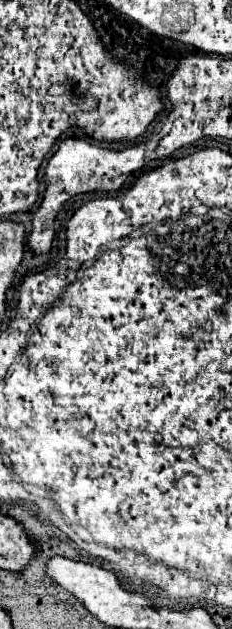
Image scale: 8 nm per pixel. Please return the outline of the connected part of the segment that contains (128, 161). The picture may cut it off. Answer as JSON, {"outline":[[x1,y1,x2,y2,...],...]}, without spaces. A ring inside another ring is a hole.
{"outline":[[81,137,63,139,61,149,57,149,57,153,49,159,49,163,45,167,43,201,41,201,39,211,33,215,33,229,27,237,27,245,37,253,49,251,53,235,55,235,53,233,55,215,59,213,61,205,69,197,73,197,77,193,87,193,87,191,119,191,127,179,127,173,141,169,141,165,145,163,145,157,147,157,147,151,143,149,143,145,133,145,133,147,115,151,115,149,97,147]]}

